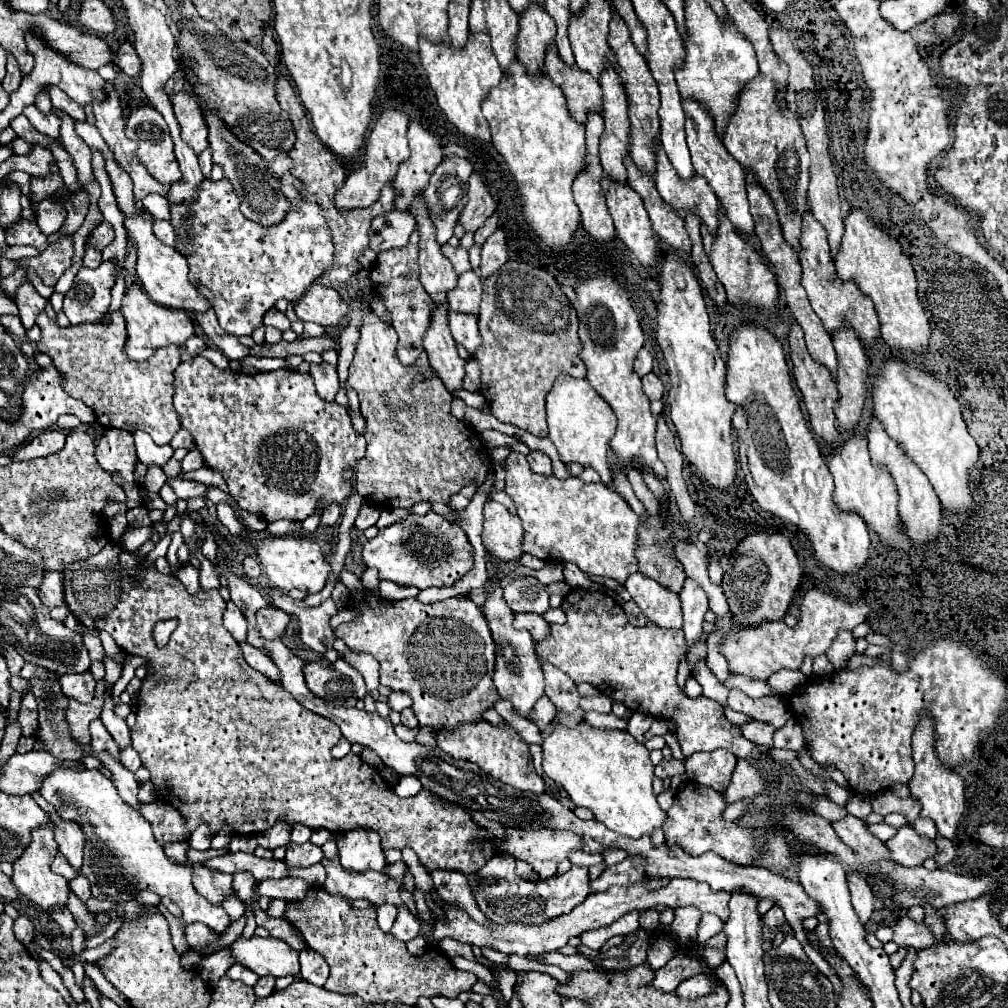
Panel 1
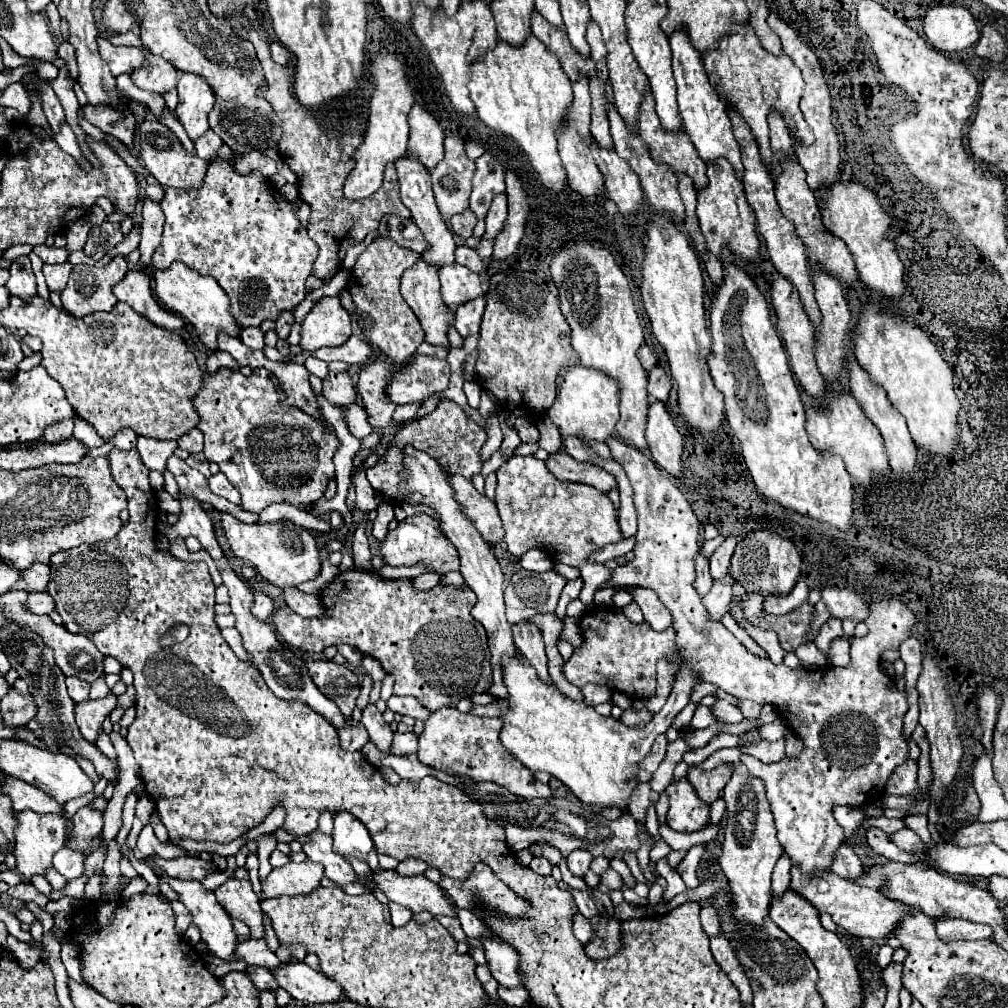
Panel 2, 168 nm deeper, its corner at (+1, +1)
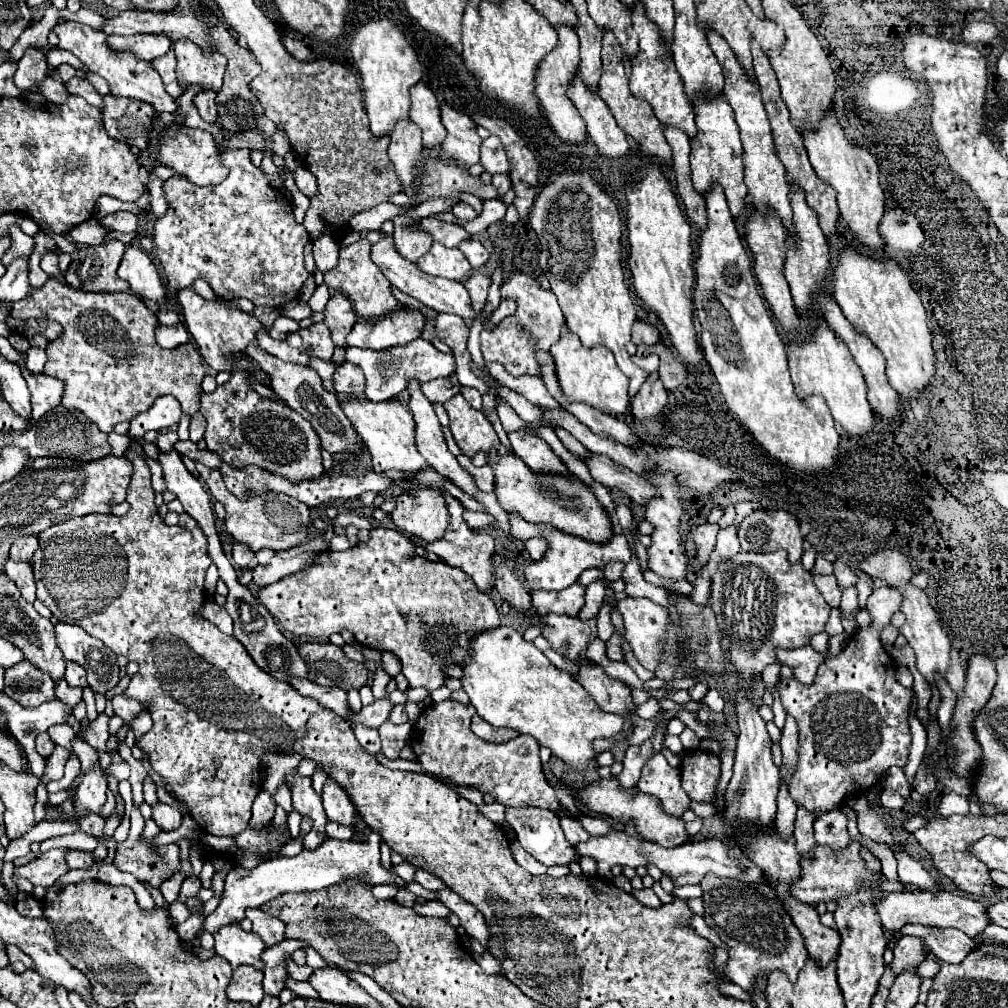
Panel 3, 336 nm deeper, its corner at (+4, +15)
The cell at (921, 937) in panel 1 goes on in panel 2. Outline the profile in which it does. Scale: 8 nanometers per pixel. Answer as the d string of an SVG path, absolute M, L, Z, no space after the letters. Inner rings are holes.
M939 919L935 923L937 935L941 941L955 941L955 939L985 939L991 937L991 927L981 923L969 923L963 919Z

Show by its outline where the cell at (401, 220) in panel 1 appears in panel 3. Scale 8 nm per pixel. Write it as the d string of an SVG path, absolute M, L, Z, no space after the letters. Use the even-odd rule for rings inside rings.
M426 217L420 221L420 227L434 235L436 241L444 243L446 247L460 247L462 241L470 241L472 235L458 223L446 223L436 217Z

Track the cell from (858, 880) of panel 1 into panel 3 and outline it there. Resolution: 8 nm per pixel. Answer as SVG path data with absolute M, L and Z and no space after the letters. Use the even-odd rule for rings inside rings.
M838 809L822 813L814 821L814 839L818 845L828 845L832 849L842 849L846 843L850 843L848 831L846 831L846 815L842 815Z

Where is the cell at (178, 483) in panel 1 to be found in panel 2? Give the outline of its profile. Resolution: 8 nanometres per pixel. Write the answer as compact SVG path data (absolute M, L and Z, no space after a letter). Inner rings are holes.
M217 473L217 475L209 477L209 479L207 479L207 483L209 483L209 489L211 489L215 495L221 495L221 497L229 499L231 503L239 505L239 493L237 493L237 489L227 481L227 477L225 477L225 475Z

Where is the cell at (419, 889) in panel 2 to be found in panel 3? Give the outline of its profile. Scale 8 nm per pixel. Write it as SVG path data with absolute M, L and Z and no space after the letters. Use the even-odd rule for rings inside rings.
M370 833L368 841L328 839L326 843L322 843L314 851L302 849L302 853L296 857L276 857L276 859L264 861L262 865L258 865L256 869L250 869L250 871L246 871L242 867L234 867L226 875L226 887L224 887L222 903L218 905L218 909L212 915L206 917L202 929L206 933L214 935L226 925L240 923L246 917L244 915L246 909L262 907L264 903L276 899L282 893L290 893L290 891L320 891L320 889L334 885L336 881L350 879L350 877L370 881L372 885L394 883L394 879L396 879L394 869L386 871L380 863L380 841L382 841L382 837L376 833Z

